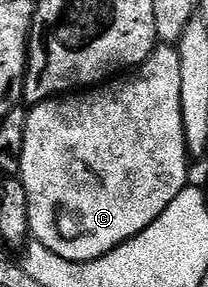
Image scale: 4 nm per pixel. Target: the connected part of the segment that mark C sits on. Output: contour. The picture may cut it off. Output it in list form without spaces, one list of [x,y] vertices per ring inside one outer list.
[[[163,43],[156,47],[147,56],[146,61],[130,75],[108,80],[106,83],[100,83],[86,91],[72,91],[66,95],[56,95],[50,101],[42,101],[28,112],[25,123],[25,155],[21,155],[21,171],[18,176],[28,195],[30,236],[45,247],[49,247],[49,251],[61,255],[61,259],[95,261],[119,245],[124,245],[126,241],[133,239],[141,231],[145,231],[145,227],[149,227],[149,223],[157,220],[161,211],[165,211],[165,207],[169,207],[169,203],[173,203],[173,199],[177,199],[177,195],[189,184],[187,161],[189,162],[189,154],[181,111],[181,59],[178,48]]]

